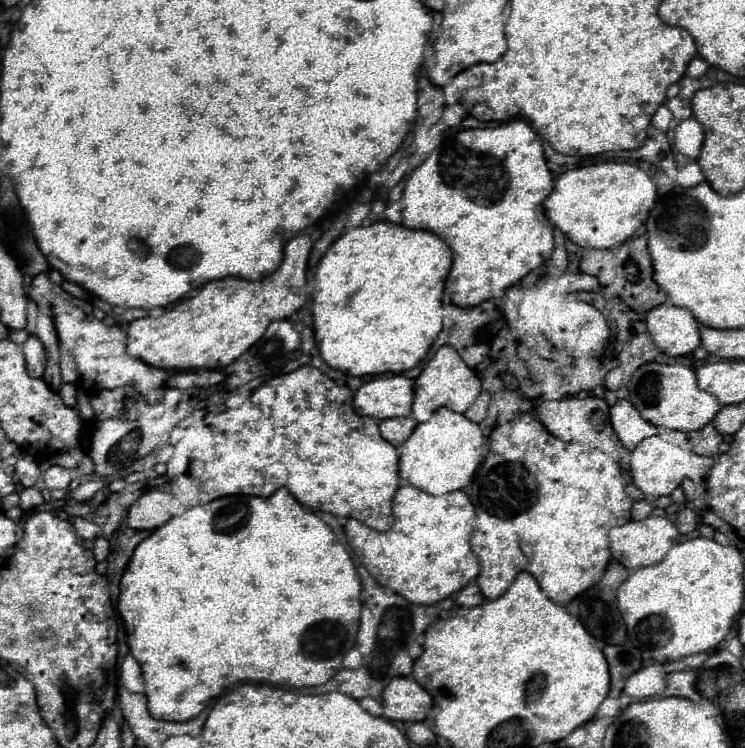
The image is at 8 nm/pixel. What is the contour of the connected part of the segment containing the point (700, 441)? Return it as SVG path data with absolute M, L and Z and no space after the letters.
M706 425L694 433L678 433L678 443L688 443L692 451L700 455L716 455L722 435L714 429L714 425Z

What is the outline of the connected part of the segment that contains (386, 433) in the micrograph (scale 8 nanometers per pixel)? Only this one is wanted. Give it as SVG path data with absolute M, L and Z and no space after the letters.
M410 415L384 419L384 421L380 421L380 435L394 447L400 447L408 439L408 435L412 433L414 427L416 427L416 421Z

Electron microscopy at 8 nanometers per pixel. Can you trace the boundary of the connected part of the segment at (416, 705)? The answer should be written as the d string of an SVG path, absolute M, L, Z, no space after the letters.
M394 677L382 693L384 715L398 721L424 721L430 709L430 695L408 677Z

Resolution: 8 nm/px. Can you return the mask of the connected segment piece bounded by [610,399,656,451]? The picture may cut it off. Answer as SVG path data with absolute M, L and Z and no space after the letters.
M618 399L610 411L610 423L618 439L632 451L642 439L656 435L656 427L640 417L628 399Z

